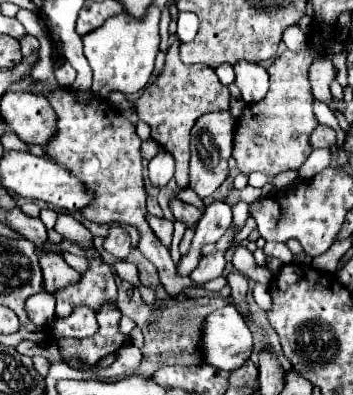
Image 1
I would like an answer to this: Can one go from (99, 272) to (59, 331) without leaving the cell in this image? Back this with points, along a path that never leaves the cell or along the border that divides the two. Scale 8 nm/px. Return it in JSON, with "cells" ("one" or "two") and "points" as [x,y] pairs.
{"cells":"two","points":[[55,320],[67,319],[80,307],[89,307],[95,312]]}

